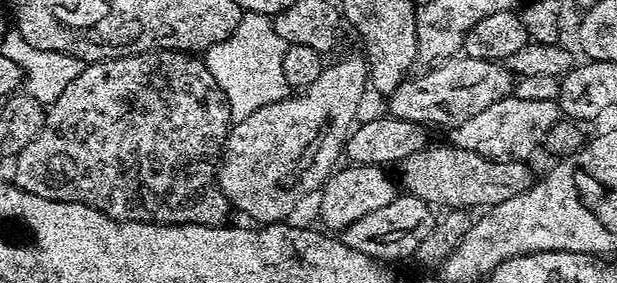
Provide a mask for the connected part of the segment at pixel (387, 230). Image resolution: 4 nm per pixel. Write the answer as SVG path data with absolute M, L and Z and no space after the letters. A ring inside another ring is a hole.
M400 194L393 198L393 202L389 202L389 206L381 206L381 210L373 210L373 214L365 214L365 218L357 218L353 226L343 229L341 239L345 246L374 260L380 262L403 260L406 256L414 257L421 242L425 242L425 238L433 230L436 219L432 205L416 196Z

